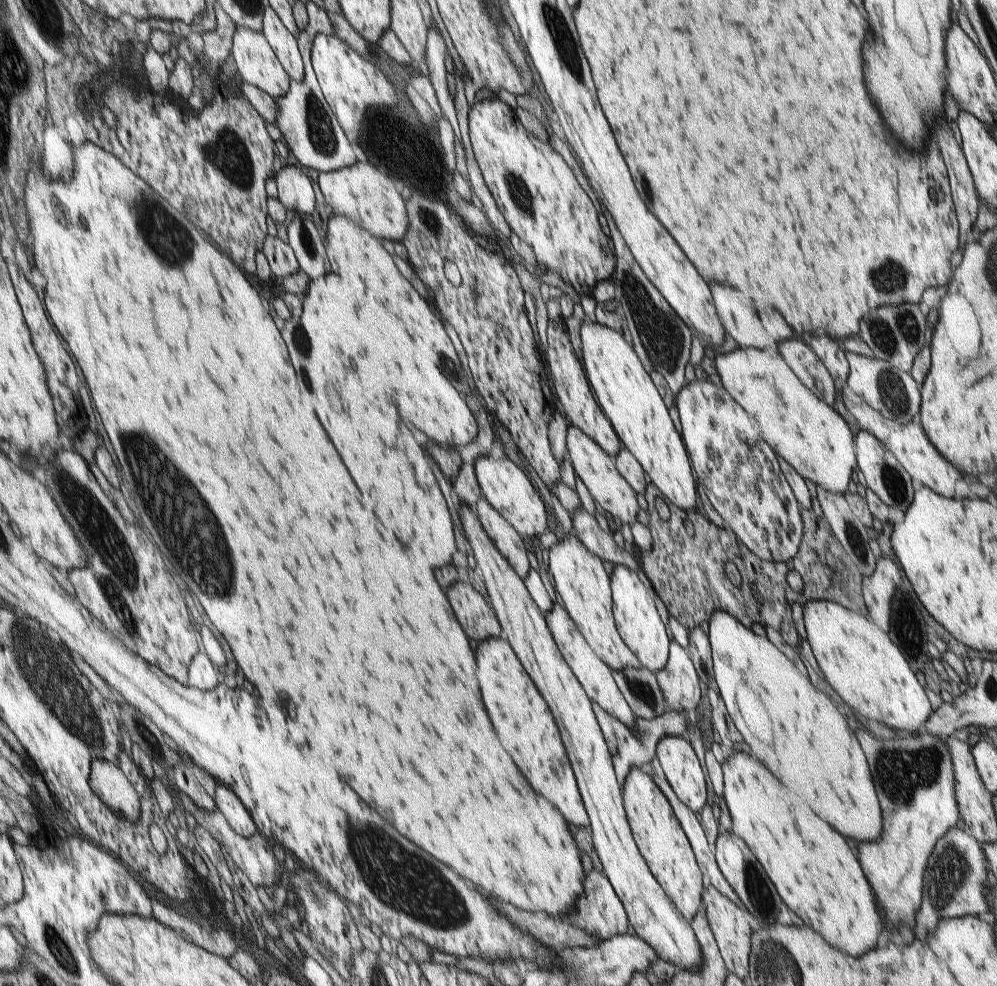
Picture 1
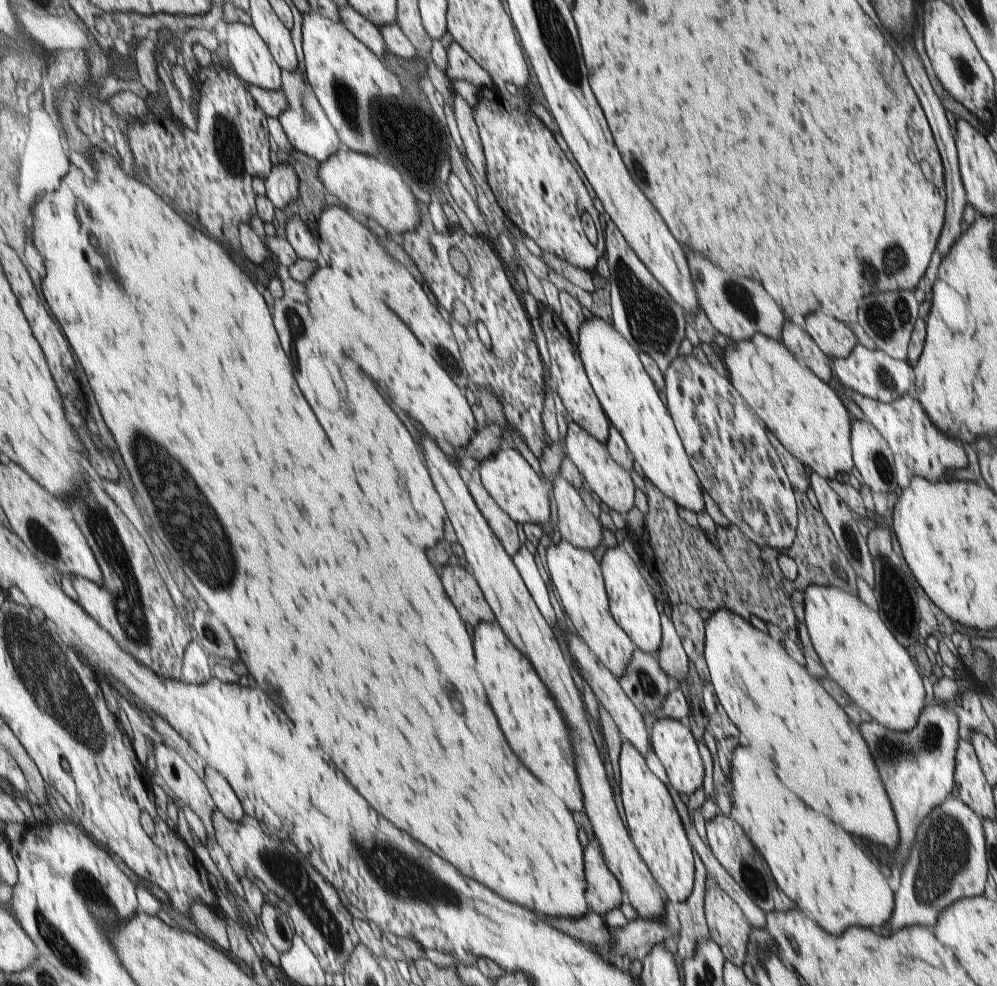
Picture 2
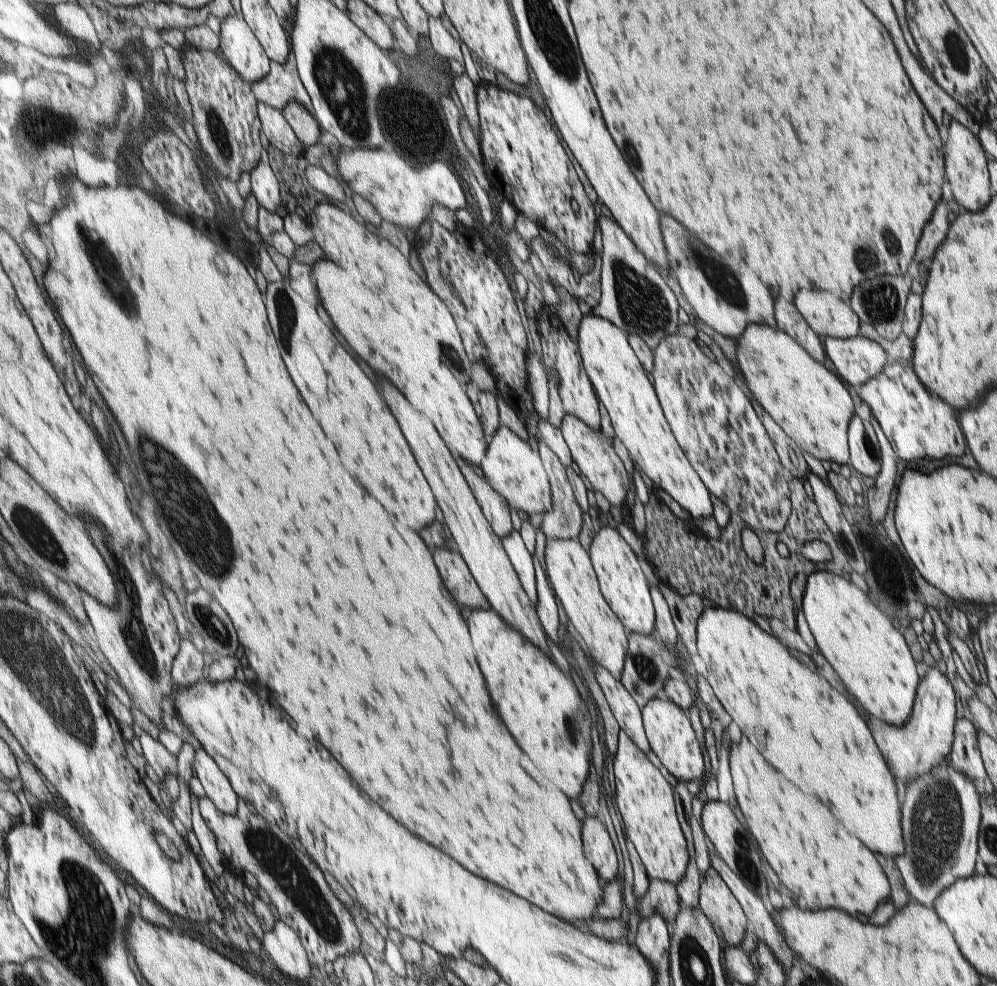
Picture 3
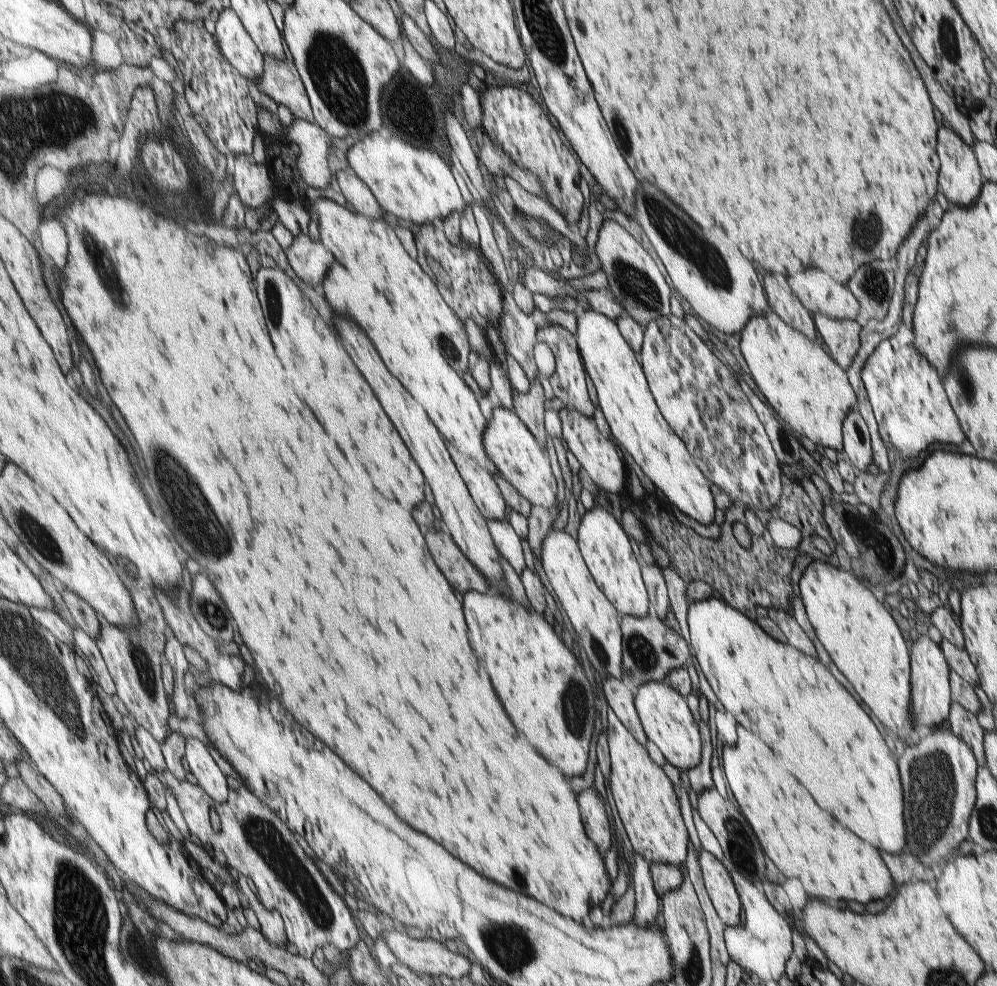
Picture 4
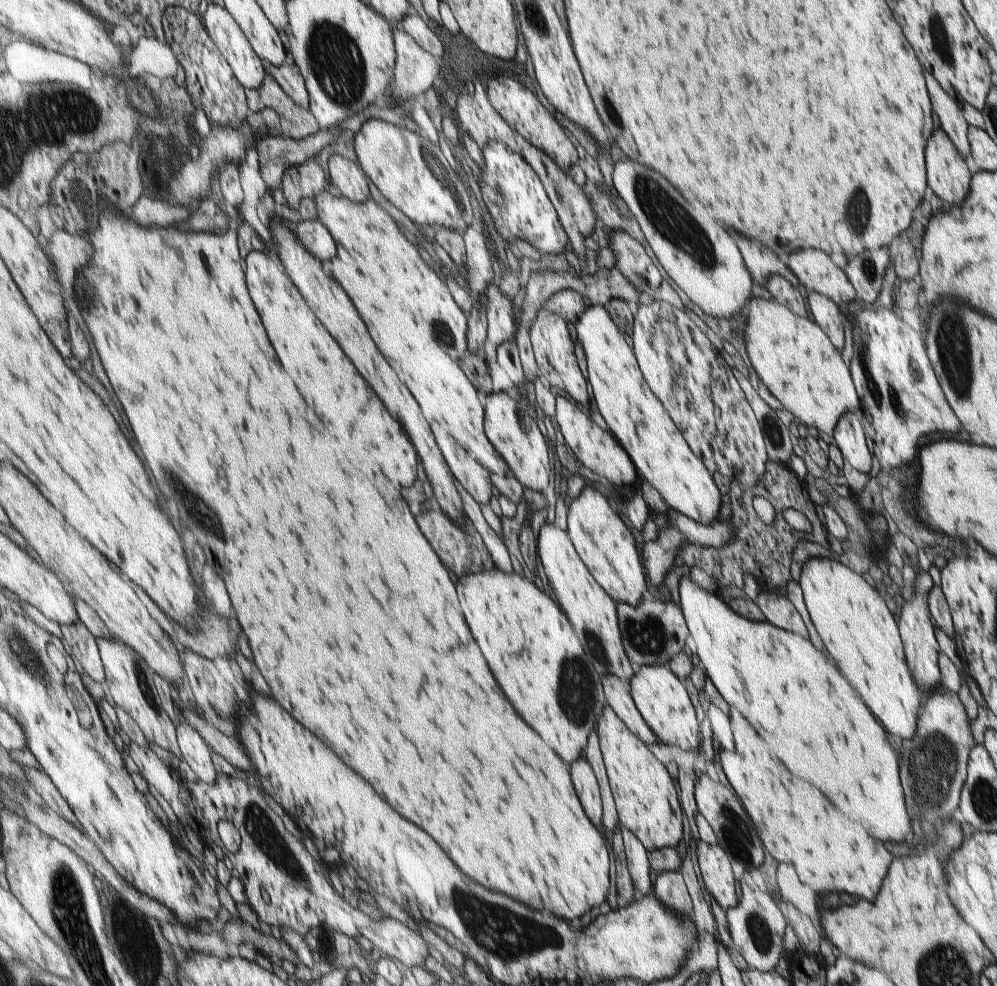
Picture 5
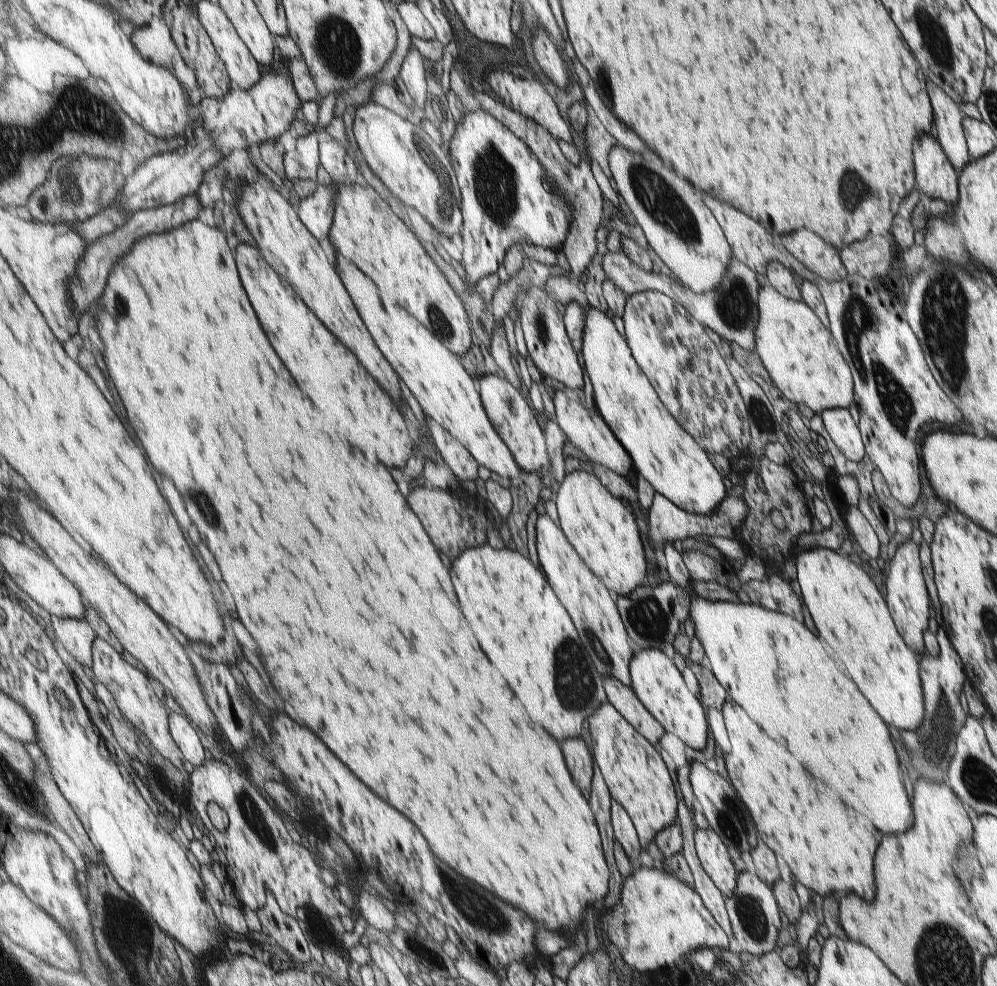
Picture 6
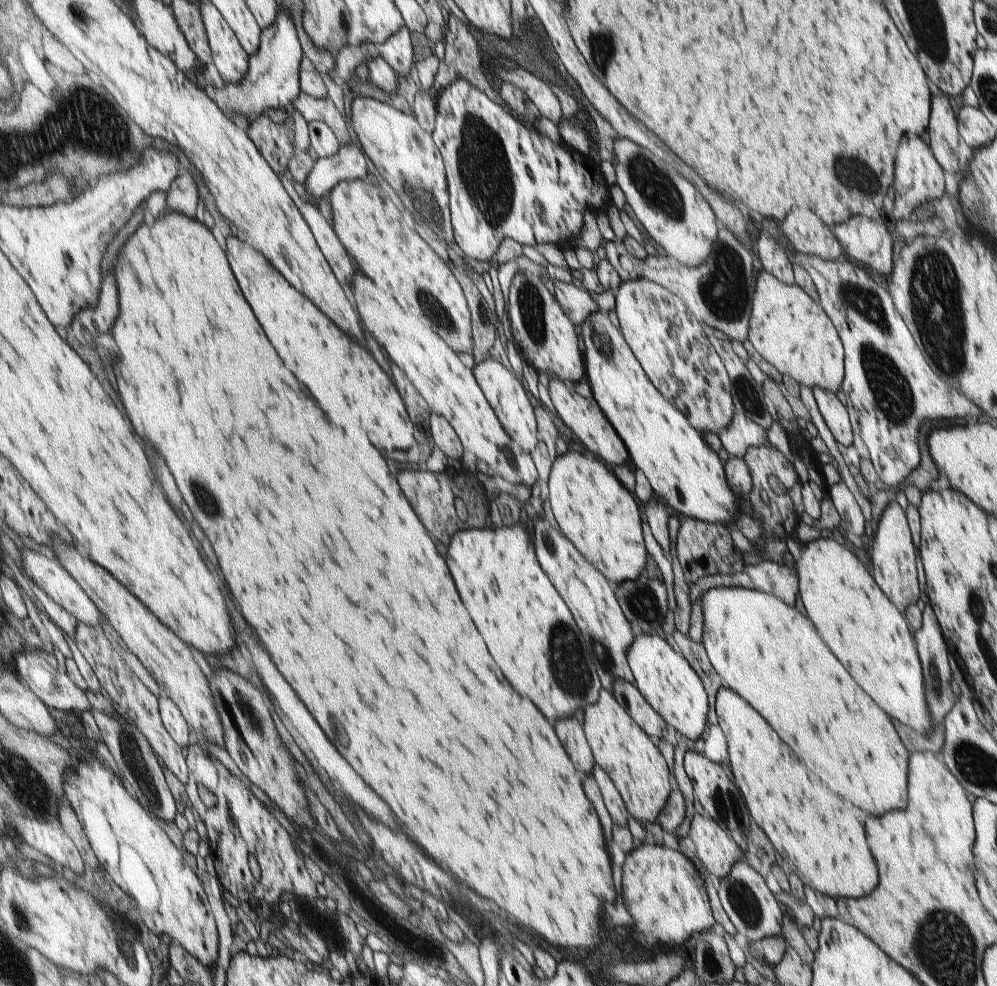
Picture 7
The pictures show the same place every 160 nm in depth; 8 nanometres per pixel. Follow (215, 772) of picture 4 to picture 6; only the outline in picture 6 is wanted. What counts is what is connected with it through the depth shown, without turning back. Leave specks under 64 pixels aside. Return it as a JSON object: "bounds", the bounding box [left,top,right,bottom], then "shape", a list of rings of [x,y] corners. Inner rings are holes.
{"bounds":[170,712,206,768],"shape":[[[170,712],[170,729],[185,758],[197,768],[203,766],[206,763],[205,748],[191,722],[181,714]]]}

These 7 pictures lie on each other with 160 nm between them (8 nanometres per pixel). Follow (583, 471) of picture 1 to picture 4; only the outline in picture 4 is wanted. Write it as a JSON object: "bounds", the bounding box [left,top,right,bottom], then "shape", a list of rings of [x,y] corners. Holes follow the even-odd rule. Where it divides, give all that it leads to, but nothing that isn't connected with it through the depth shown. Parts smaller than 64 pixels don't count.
{"bounds":[558,408,625,494],"shape":[[[563,408],[558,410],[558,417],[562,430],[561,442],[565,443],[566,449],[575,456],[581,468],[587,472],[599,490],[619,494],[625,484],[625,468],[621,458],[617,456],[615,446],[599,434],[591,417],[587,418],[575,409]]]}

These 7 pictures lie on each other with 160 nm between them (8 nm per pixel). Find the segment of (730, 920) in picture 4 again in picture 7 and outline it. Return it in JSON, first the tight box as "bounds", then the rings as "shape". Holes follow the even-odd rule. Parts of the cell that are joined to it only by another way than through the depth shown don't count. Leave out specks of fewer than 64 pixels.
{"bounds":[688,813,743,878],"shape":[[[694,813],[688,835],[695,846],[696,858],[715,878],[723,878],[733,864],[743,860],[740,848],[717,822],[705,814]]]}

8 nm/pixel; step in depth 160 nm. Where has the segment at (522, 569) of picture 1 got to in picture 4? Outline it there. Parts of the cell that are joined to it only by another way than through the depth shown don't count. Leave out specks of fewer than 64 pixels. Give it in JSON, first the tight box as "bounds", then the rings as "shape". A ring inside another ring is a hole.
{"bounds":[445,441,505,521],"shape":[[[446,441],[445,444],[453,462],[455,462],[459,476],[463,479],[475,506],[479,509],[483,518],[503,521],[503,518],[505,518],[505,504],[503,504],[503,498],[499,494],[497,484],[489,476],[489,471],[473,463]]]}

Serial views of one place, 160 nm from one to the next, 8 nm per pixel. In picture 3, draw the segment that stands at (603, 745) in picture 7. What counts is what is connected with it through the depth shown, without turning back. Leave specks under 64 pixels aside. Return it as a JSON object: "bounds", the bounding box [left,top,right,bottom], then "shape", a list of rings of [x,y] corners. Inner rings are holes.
{"bounds":[608,730,687,885],"shape":[[[621,730],[618,732],[618,743],[610,760],[608,774],[614,776],[615,788],[611,794],[621,827],[633,844],[646,875],[649,879],[676,885],[686,871],[687,848],[675,818],[671,785],[662,772],[647,760],[646,754]]]}

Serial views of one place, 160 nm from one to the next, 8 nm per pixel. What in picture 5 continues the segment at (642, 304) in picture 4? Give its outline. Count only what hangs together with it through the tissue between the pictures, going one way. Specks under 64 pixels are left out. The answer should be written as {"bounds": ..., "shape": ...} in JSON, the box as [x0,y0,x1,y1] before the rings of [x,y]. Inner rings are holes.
{"bounds":[608,231,661,300],"shape":[[[611,231],[608,248],[614,256],[614,267],[623,274],[638,294],[647,294],[651,300],[659,299],[657,288],[661,274],[643,246],[625,231]]]}

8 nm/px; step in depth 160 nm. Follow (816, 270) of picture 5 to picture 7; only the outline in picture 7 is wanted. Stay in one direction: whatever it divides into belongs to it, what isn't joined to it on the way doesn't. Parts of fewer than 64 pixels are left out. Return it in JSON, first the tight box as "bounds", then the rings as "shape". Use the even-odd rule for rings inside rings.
{"bounds":[779,207,842,260],"shape":[[[803,207],[791,210],[779,226],[782,237],[789,240],[797,253],[813,255],[821,260],[835,260],[842,252],[829,228],[816,214]]]}

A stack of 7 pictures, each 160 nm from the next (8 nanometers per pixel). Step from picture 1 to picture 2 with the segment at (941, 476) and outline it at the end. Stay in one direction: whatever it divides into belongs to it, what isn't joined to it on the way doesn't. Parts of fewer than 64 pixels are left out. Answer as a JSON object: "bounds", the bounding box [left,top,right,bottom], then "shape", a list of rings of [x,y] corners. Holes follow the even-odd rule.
{"bounds":[845,390,967,483],"shape":[[[846,390],[845,395],[857,404],[865,420],[869,420],[873,428],[883,437],[892,454],[897,454],[901,458],[913,476],[936,483],[943,480],[941,476],[947,470],[965,468],[967,462],[965,462],[963,446],[955,440],[945,438],[943,433],[936,429],[915,396],[911,397],[907,394],[892,403],[880,403],[859,394],[853,394],[849,390]]]}

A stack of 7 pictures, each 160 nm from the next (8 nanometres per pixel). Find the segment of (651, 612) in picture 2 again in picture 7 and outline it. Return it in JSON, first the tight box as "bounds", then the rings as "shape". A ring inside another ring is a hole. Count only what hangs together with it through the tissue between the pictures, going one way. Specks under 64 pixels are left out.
{"bounds":[548,451,647,583],"shape":[[[567,451],[557,456],[548,474],[548,503],[560,532],[597,572],[611,583],[639,577],[647,562],[635,500],[595,458]]]}

